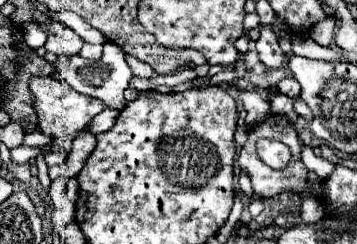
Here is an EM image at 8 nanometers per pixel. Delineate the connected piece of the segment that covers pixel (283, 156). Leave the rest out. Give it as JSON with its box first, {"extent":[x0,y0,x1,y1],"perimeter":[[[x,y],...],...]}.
{"extent":[256,138,291,169],"perimeter":[[[262,138],[258,140],[256,146],[259,159],[263,159],[263,163],[267,163],[269,167],[283,169],[289,163],[291,152],[283,143]]]}

